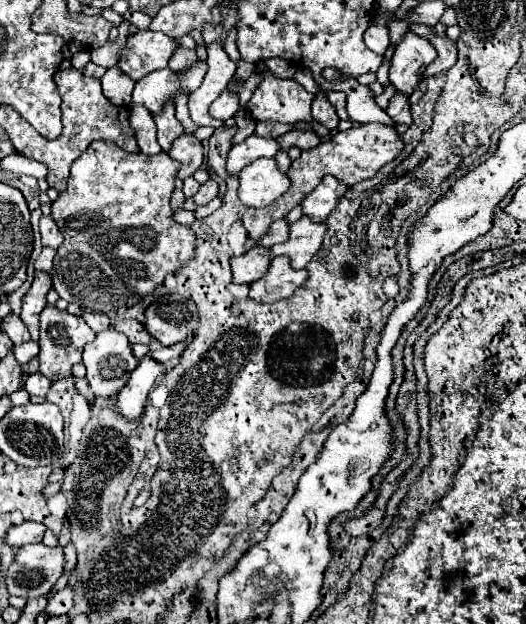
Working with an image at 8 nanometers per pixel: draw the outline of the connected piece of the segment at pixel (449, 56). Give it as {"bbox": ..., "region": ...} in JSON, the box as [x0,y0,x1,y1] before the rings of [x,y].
{"bbox":[410,23,458,77],"region":[[[422,23],[411,24],[410,30],[420,35],[420,37],[426,37],[426,39],[432,43],[432,47],[436,47],[436,51],[438,51],[438,57],[436,57],[434,63],[428,65],[428,69],[426,69],[426,77],[436,75],[436,73],[440,73],[440,71],[446,71],[446,69],[450,69],[450,67],[456,63],[456,59],[458,59],[456,41],[450,41],[446,35],[436,35],[436,33],[432,31],[432,27],[422,25]]]}

